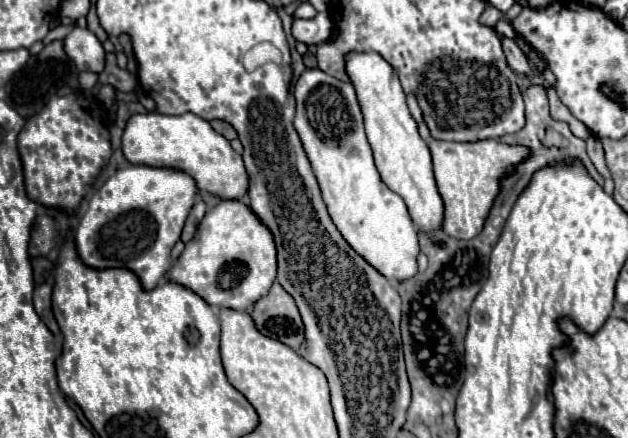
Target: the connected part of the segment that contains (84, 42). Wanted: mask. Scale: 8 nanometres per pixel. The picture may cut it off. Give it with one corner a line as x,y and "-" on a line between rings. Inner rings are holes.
76,26
64,38
64,50
72,58
72,62
78,66
78,70
100,74
106,66
106,52
100,40
88,28

